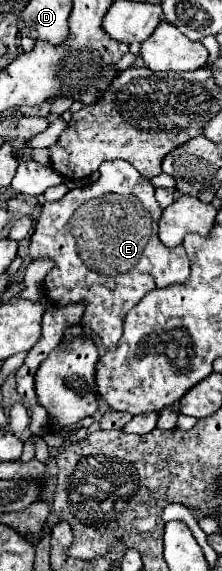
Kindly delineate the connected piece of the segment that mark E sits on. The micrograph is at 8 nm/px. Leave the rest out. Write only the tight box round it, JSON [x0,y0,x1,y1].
[30,160,190,350]

